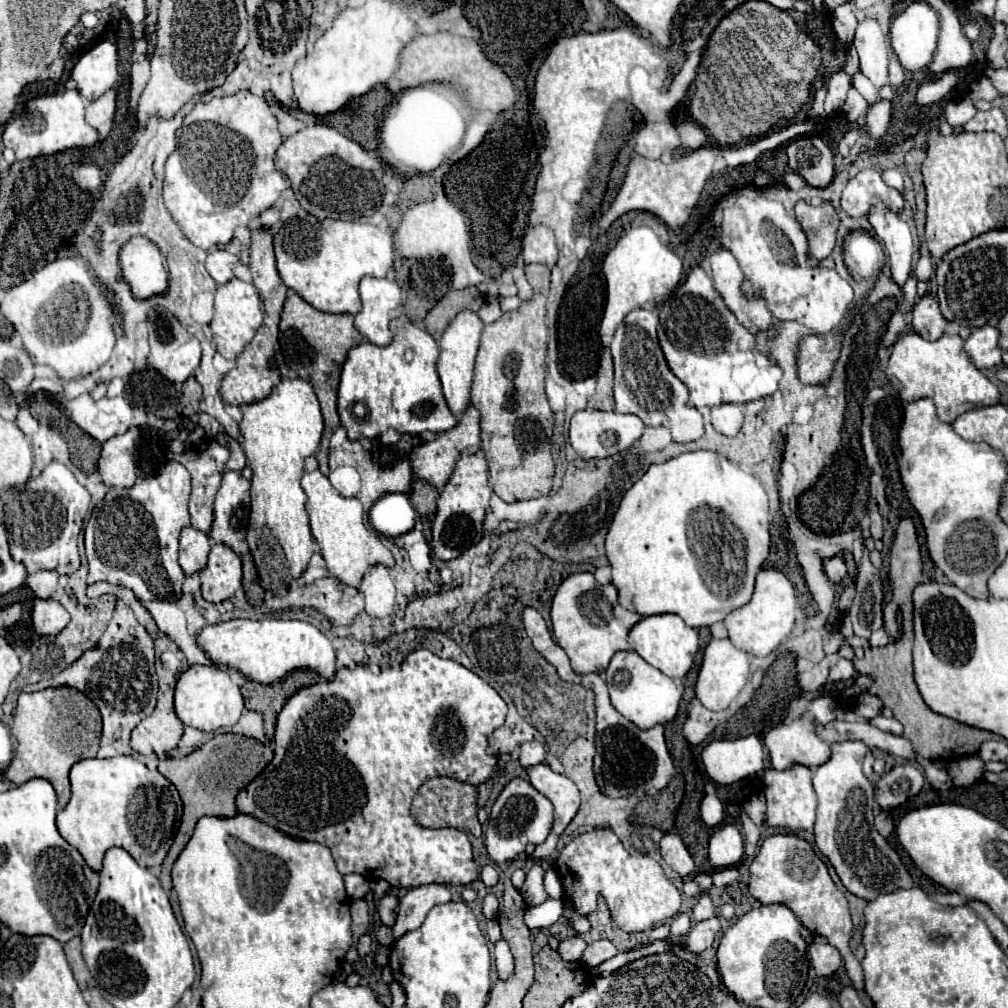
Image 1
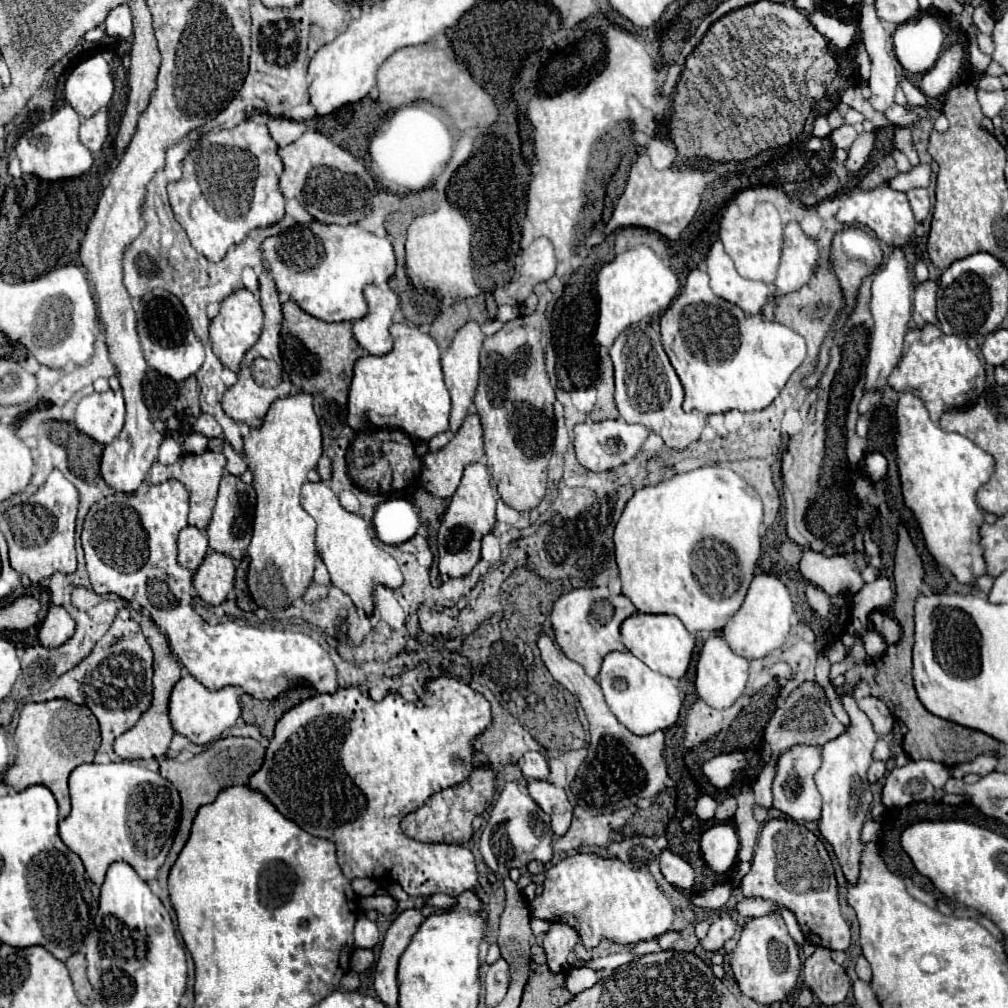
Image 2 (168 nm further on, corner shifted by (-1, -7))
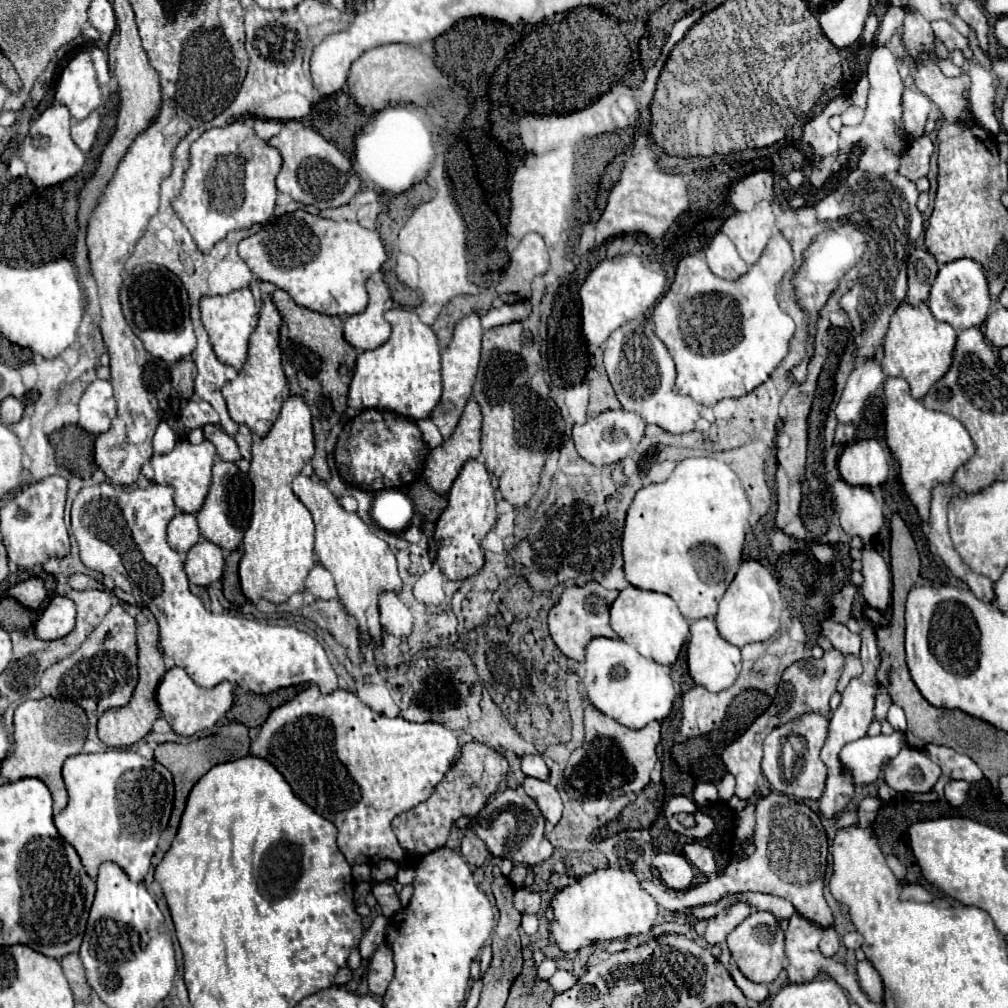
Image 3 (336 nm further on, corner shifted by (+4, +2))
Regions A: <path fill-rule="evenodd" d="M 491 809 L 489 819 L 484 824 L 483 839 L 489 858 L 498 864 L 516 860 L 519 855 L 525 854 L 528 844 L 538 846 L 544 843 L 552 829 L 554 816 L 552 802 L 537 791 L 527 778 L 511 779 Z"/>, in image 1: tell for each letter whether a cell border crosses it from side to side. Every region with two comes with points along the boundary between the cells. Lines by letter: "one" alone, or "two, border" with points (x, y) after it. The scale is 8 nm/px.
A: one

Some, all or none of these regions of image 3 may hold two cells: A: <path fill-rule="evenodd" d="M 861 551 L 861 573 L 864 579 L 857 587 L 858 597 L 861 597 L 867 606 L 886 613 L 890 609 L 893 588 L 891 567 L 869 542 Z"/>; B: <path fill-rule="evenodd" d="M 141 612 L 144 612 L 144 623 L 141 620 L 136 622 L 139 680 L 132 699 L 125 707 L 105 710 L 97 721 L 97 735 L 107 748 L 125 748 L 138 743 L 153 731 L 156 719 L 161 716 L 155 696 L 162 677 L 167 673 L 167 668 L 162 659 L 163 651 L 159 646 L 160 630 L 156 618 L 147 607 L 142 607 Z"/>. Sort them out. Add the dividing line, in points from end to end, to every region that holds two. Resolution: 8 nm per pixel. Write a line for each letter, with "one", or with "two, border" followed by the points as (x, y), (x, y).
A: one
B: one

